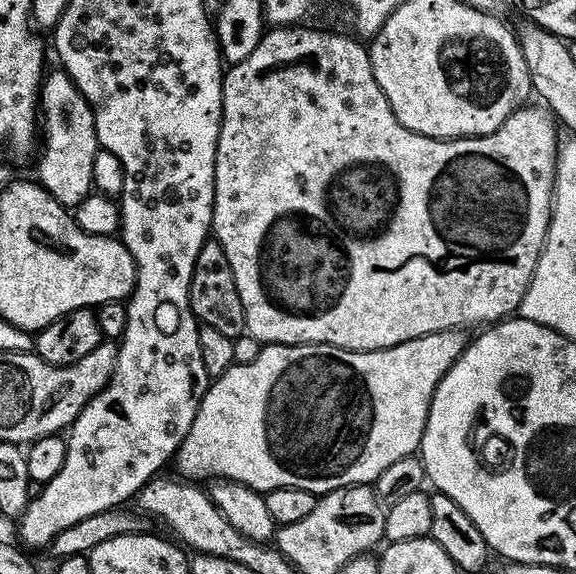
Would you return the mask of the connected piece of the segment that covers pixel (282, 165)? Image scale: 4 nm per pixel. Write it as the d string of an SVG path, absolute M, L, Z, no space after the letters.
M306 26L270 27L263 34L262 40L256 45L256 49L253 49L244 61L233 64L222 76L222 124L218 134L216 165L214 166L212 235L224 249L224 253L228 257L228 265L232 265L232 273L236 277L236 289L240 293L240 301L244 305L248 334L258 339L262 345L268 343L327 343L328 345L343 347L349 351L375 351L376 349L395 347L404 341L424 337L428 333L467 329L466 327L474 327L477 323L493 325L513 316L517 312L518 306L522 304L524 293L532 281L542 246L546 244L546 230L550 228L550 212L554 201L554 173L558 166L560 150L559 128L556 126L553 114L541 106L538 106L538 108L523 105L502 122L500 129L496 129L487 135L472 135L468 139L433 139L432 137L424 137L420 133L412 133L412 129L400 125L396 113L392 113L392 105L388 105L388 97L384 97L380 85L376 85L369 50L357 38L351 37L349 39L348 36L337 35L334 31L317 31L314 27Z

